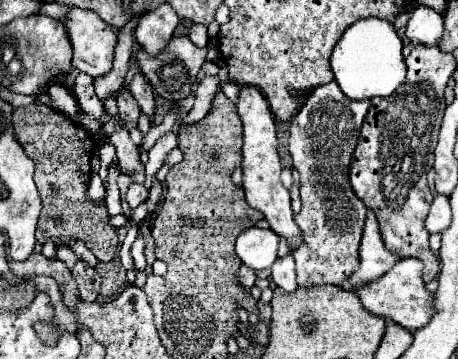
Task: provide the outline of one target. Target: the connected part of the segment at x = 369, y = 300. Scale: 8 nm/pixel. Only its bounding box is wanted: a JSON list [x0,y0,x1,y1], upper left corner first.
[358,259,434,331]

